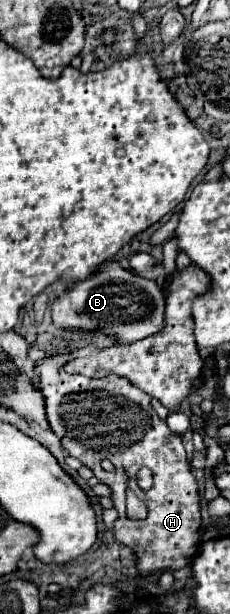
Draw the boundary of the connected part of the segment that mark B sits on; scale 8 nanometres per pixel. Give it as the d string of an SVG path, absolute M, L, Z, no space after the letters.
M109 261L101 269L93 271L93 275L57 295L51 305L53 325L89 331L99 329L101 333L115 337L119 343L131 343L161 333L165 327L163 313L165 297L155 281L125 271L117 261Z

